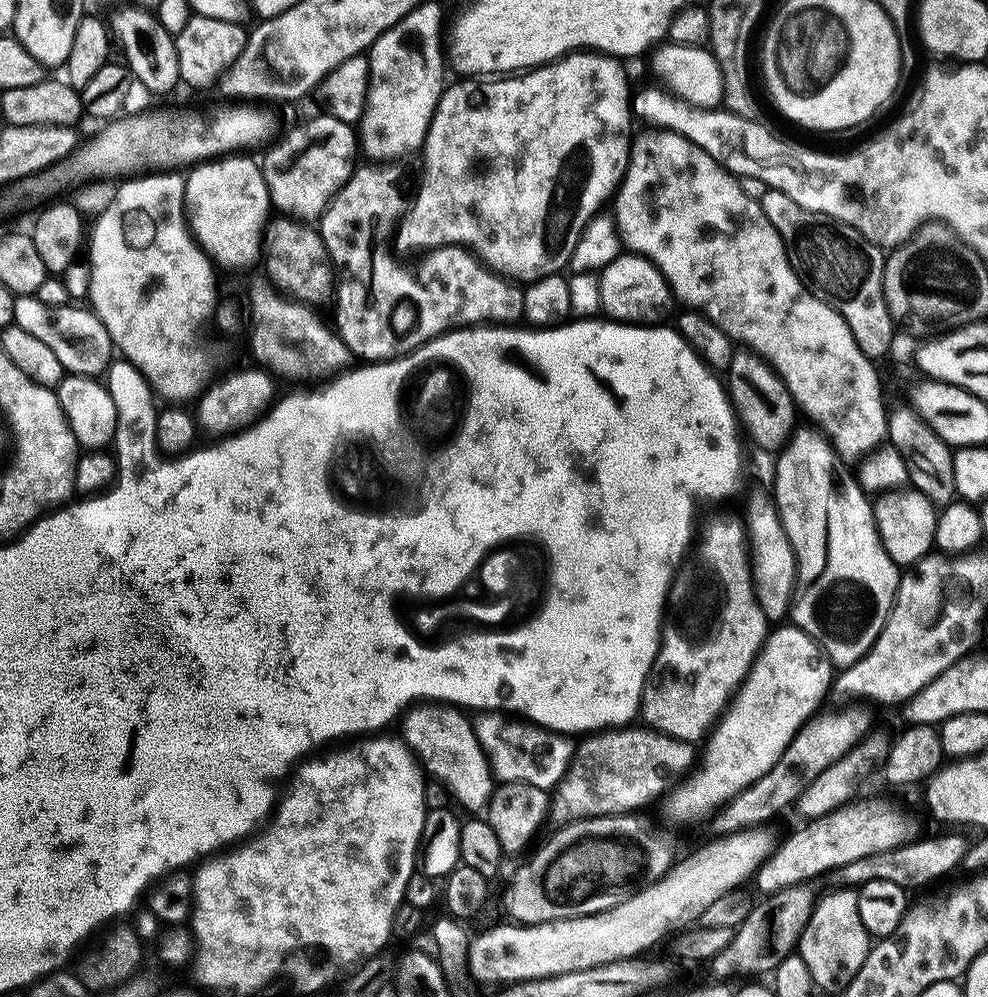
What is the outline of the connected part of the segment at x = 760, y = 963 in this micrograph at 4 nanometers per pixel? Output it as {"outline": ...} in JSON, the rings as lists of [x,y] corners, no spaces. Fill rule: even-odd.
{"outline":[[[795,884],[774,893],[769,893],[762,902],[754,904],[745,920],[733,931],[732,941],[710,961],[710,968],[717,981],[727,981],[727,976],[748,976],[744,978],[764,978],[776,971],[776,967],[783,962],[789,954],[797,951],[800,934],[809,921],[810,914],[815,908],[816,894],[810,891],[811,885]]]}

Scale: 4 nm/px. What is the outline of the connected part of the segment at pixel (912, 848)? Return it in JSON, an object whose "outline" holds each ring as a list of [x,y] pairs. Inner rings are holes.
{"outline":[[[942,834],[938,838],[928,838],[906,842],[888,851],[867,855],[855,862],[847,863],[838,870],[839,883],[845,887],[857,887],[868,881],[886,881],[900,885],[906,890],[924,886],[952,871],[963,863],[970,842],[960,834]]]}

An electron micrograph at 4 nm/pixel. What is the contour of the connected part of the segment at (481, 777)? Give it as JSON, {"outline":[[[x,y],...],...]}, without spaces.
{"outline":[[[428,702],[423,706],[412,706],[403,713],[404,733],[402,739],[412,751],[413,756],[420,762],[421,769],[431,779],[440,781],[448,789],[451,799],[456,800],[464,808],[469,808],[469,813],[476,814],[479,810],[487,809],[488,799],[492,796],[494,787],[494,775],[492,767],[488,765],[488,755],[482,750],[482,746],[476,737],[473,721],[467,720],[465,713],[456,706],[441,706],[436,702]]]}

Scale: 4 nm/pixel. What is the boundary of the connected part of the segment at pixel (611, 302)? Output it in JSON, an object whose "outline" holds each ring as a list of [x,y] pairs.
{"outline":[[[621,254],[614,262],[610,262],[599,273],[600,303],[603,315],[622,324],[638,324],[641,326],[660,326],[665,323],[668,311],[674,305],[672,291],[669,290],[663,274],[656,265],[645,256]]]}

